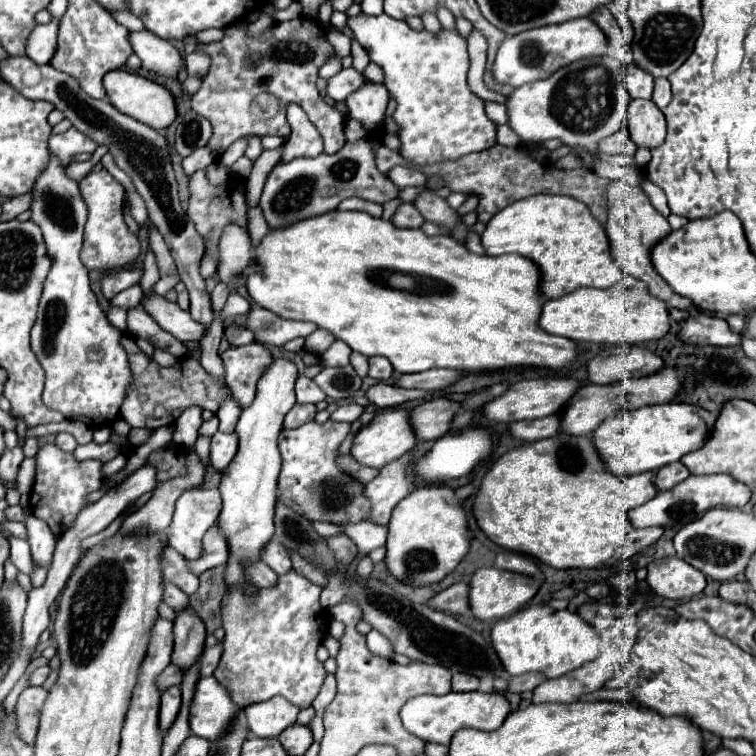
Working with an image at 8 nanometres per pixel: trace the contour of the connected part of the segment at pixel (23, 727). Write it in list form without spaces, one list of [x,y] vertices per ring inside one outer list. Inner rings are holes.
[[[28,687],[22,691],[22,695],[18,699],[18,705],[16,705],[18,735],[28,745],[32,745],[36,739],[40,711],[42,711],[42,705],[46,701],[46,695],[48,695],[48,691],[44,687]]]

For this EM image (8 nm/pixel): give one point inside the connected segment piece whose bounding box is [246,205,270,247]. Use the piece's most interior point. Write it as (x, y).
(257, 226)

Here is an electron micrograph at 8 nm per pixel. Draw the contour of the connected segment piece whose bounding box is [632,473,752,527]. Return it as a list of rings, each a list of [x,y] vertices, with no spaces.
[[[690,475],[684,483],[678,483],[676,487],[668,491],[660,491],[654,499],[648,503],[636,507],[632,511],[632,523],[636,527],[682,527],[690,523],[690,505],[692,505],[692,521],[700,519],[704,511],[714,507],[728,507],[728,509],[740,509],[744,507],[752,497],[752,489],[744,483],[738,483],[732,475]]]

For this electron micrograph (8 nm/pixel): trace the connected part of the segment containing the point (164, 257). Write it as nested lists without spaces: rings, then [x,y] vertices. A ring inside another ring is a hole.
[[[148,221],[148,225],[150,225],[150,247],[152,247],[154,255],[156,255],[156,263],[158,263],[160,273],[162,273],[162,275],[166,275],[166,273],[176,273],[172,255],[170,255],[166,243],[164,243],[160,231],[158,231],[150,221]]]

